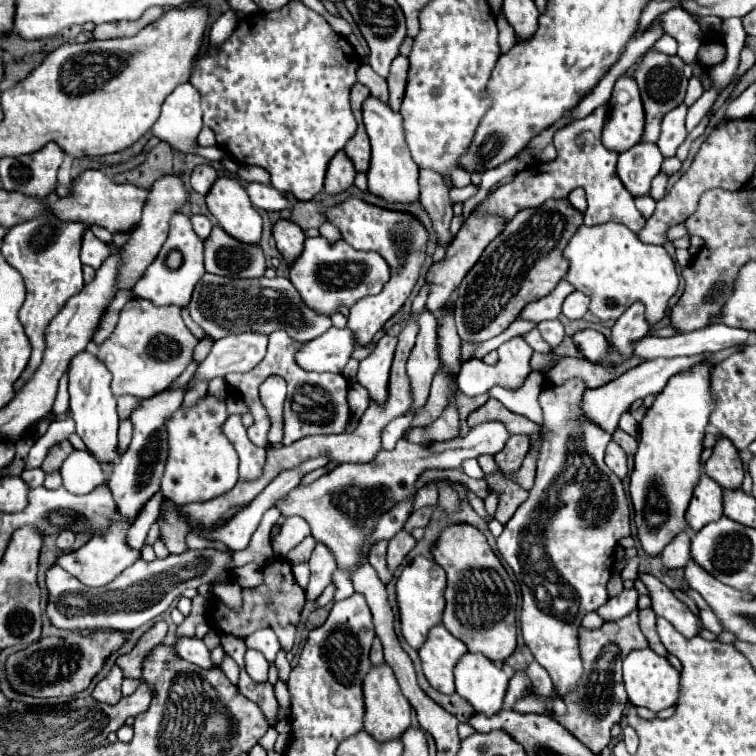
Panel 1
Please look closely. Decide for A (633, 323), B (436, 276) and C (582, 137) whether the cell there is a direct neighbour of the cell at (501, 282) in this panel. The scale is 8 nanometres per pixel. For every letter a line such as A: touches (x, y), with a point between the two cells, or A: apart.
A: apart
B: touches (474, 264)
C: touches (537, 207)

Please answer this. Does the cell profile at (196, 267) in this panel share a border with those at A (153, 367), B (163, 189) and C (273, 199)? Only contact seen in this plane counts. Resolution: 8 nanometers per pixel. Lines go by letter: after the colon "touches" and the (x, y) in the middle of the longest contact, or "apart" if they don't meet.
A: touches (155, 304)
B: touches (160, 249)
C: apart

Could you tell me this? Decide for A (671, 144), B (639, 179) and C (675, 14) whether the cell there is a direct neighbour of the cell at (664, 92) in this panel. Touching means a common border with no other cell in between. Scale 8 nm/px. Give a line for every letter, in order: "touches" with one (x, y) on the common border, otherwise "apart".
A: touches (663, 117)
B: touches (649, 141)
C: touches (681, 58)

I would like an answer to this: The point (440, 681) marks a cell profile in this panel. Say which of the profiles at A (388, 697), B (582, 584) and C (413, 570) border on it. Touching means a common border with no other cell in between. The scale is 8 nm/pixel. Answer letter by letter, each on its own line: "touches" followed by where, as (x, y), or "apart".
A: apart
B: apart
C: touches (428, 635)

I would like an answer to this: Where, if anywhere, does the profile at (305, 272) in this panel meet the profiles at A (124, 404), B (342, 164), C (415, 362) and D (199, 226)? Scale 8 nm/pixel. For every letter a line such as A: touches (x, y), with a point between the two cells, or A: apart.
A: apart
B: apart
C: apart
D: apart

